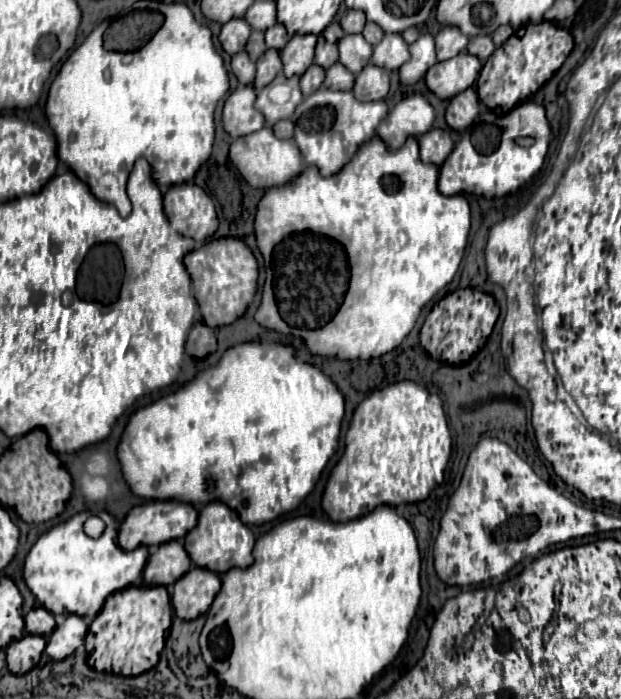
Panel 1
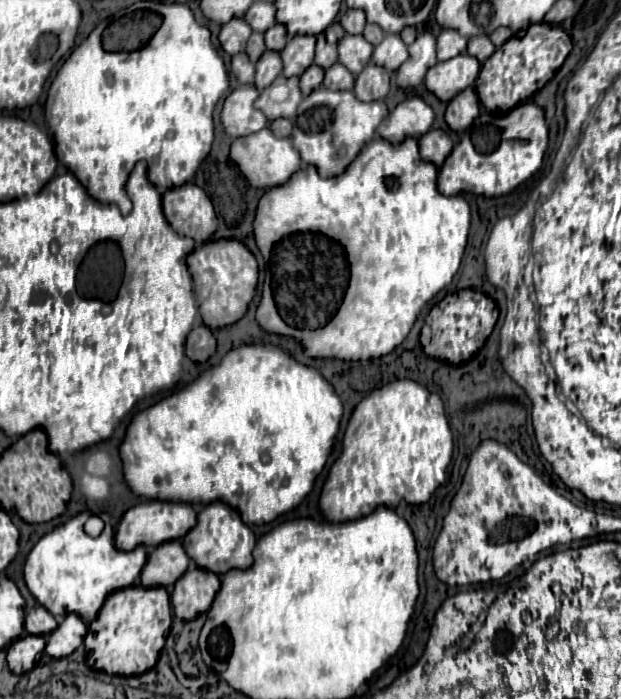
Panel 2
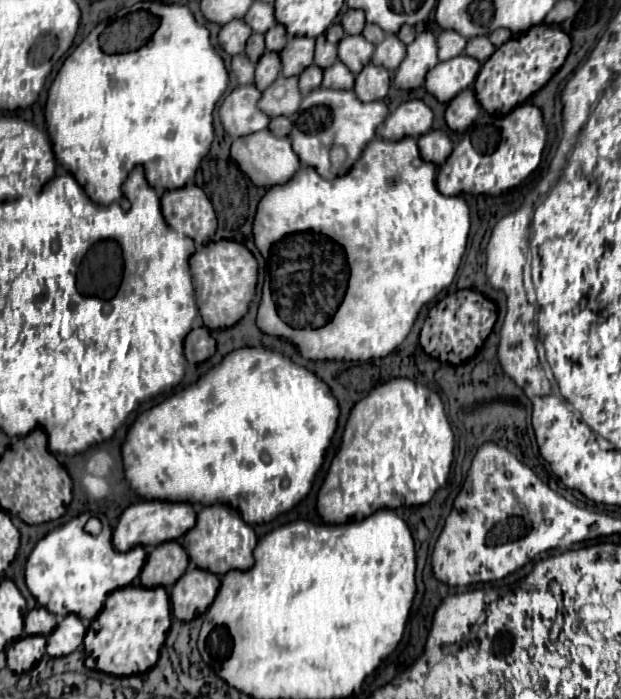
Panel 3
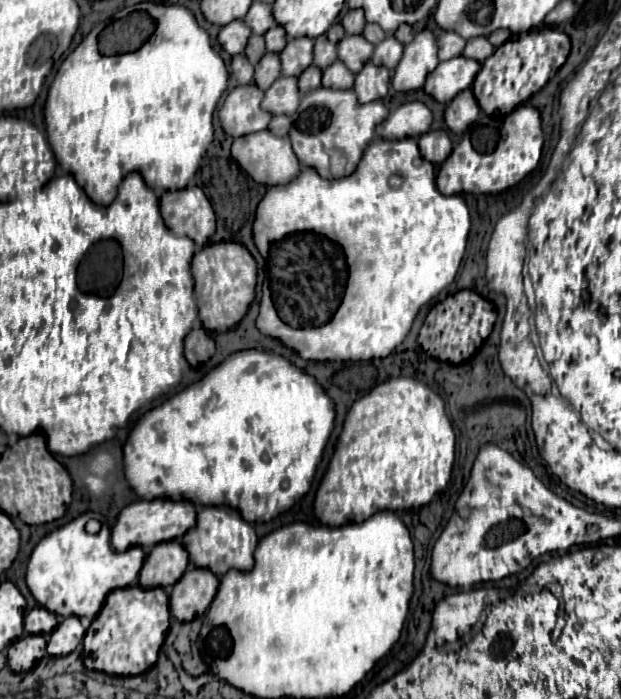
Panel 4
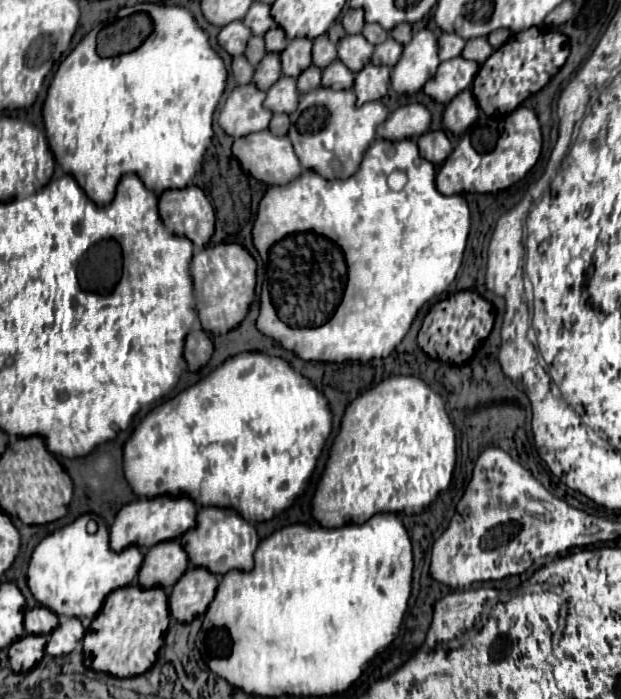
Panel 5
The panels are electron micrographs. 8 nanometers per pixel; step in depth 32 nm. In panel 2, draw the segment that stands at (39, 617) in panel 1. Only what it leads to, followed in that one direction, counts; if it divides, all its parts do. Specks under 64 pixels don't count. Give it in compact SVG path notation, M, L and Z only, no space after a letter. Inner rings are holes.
M36 606L32 608L28 614L26 614L26 632L28 634L38 634L38 636L48 636L54 628L58 626L56 618L42 606Z

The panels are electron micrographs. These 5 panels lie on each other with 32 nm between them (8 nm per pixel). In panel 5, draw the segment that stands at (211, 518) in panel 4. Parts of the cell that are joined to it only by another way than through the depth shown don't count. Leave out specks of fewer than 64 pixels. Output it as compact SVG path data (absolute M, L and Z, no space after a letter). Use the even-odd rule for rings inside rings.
M202 508L198 512L196 526L190 528L180 540L186 550L188 560L196 568L206 568L216 576L224 576L230 570L250 570L254 566L254 552L258 548L258 534L250 522L246 522L238 512L230 508Z

